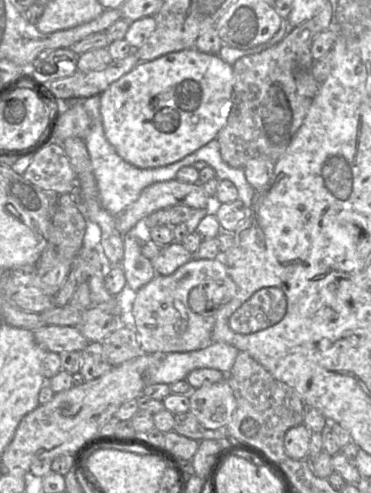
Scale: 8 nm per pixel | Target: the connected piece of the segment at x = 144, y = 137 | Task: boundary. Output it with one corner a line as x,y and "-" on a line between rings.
196,48
139,62
100,95
105,137
121,158
137,168
149,169
173,164
217,138
232,108
233,86
233,67
218,55
203,53

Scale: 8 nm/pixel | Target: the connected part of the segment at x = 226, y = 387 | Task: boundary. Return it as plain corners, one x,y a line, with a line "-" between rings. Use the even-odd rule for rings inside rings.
227,378
193,389
189,399
189,411
206,430
227,427
236,409
236,400

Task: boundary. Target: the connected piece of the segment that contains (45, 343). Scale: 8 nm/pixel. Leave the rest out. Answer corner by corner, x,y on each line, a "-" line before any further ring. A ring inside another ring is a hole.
45,325
33,331
36,342
49,352
82,352
89,344
79,327

